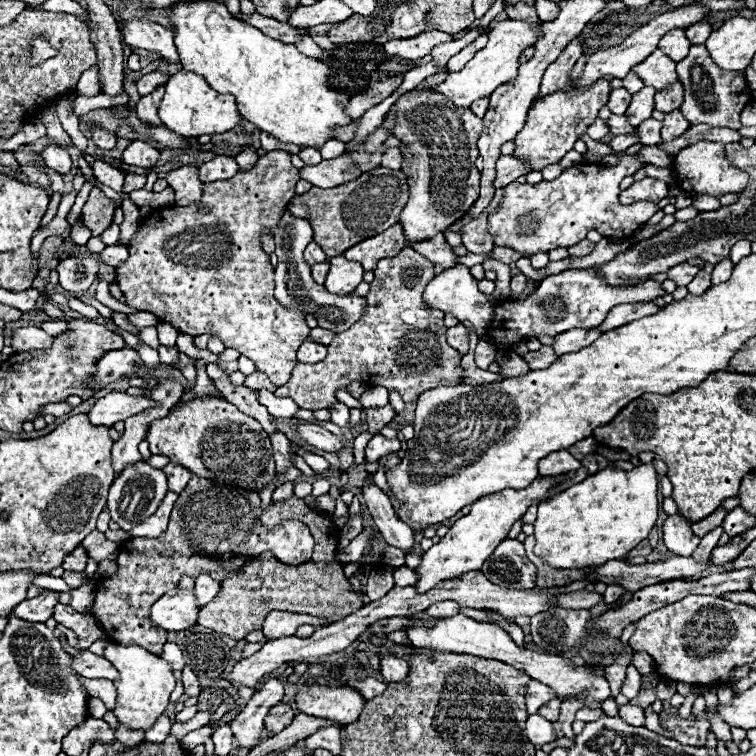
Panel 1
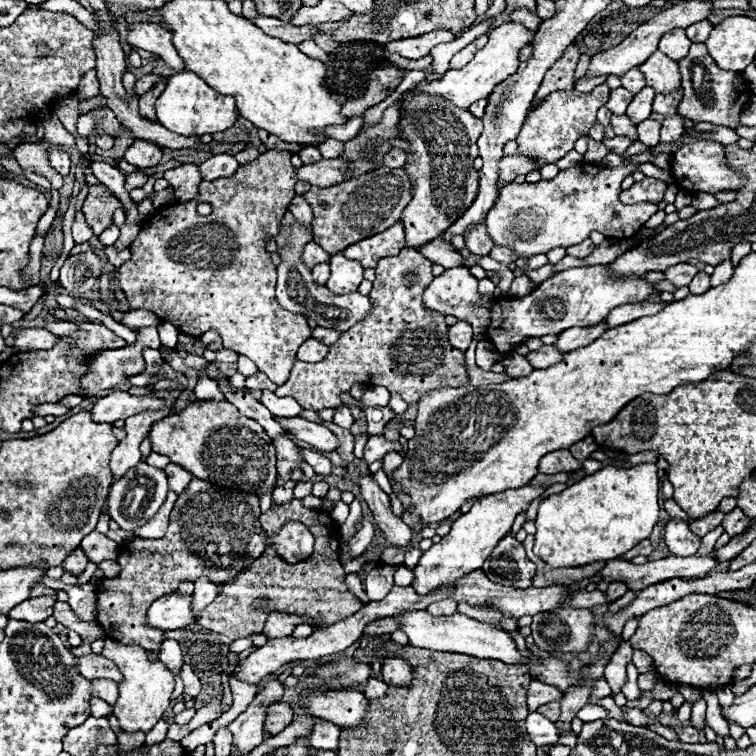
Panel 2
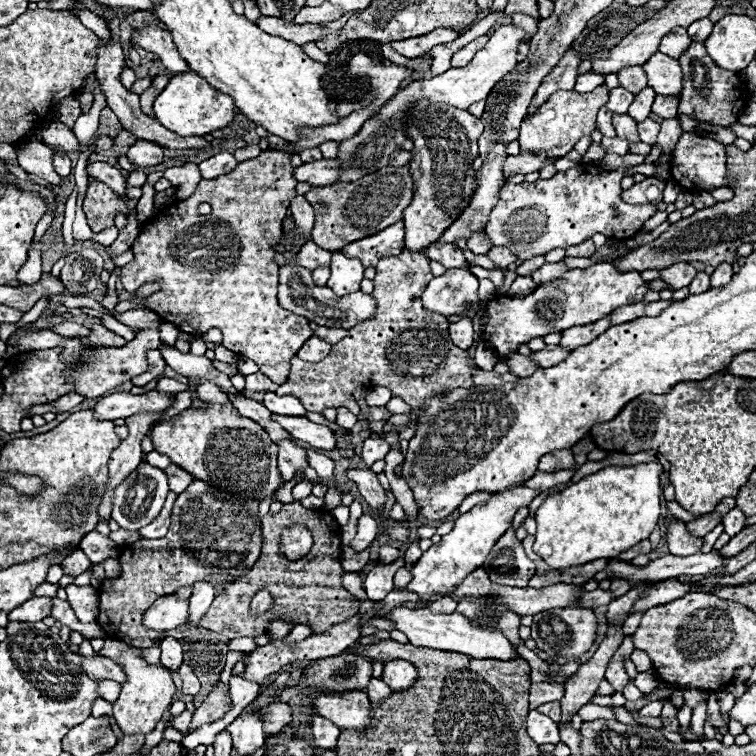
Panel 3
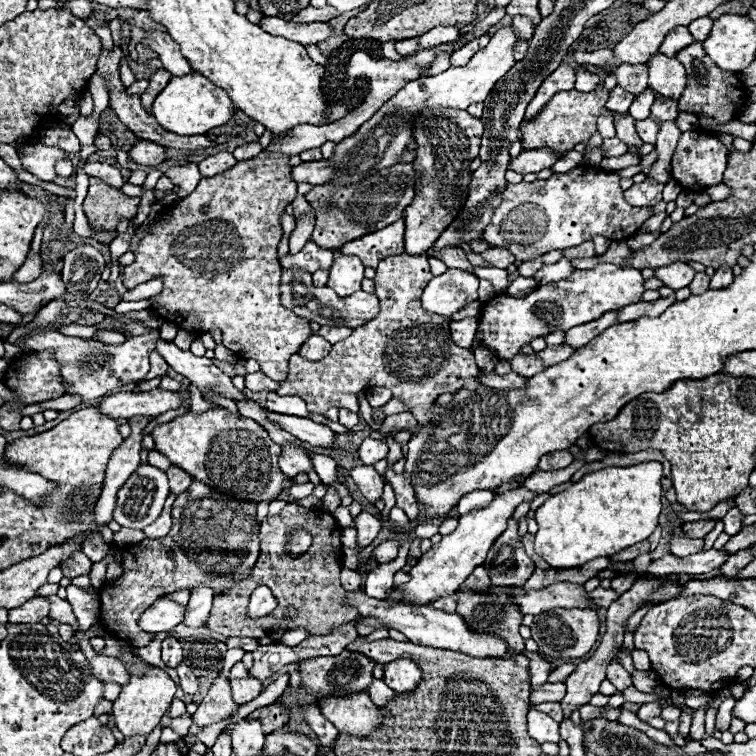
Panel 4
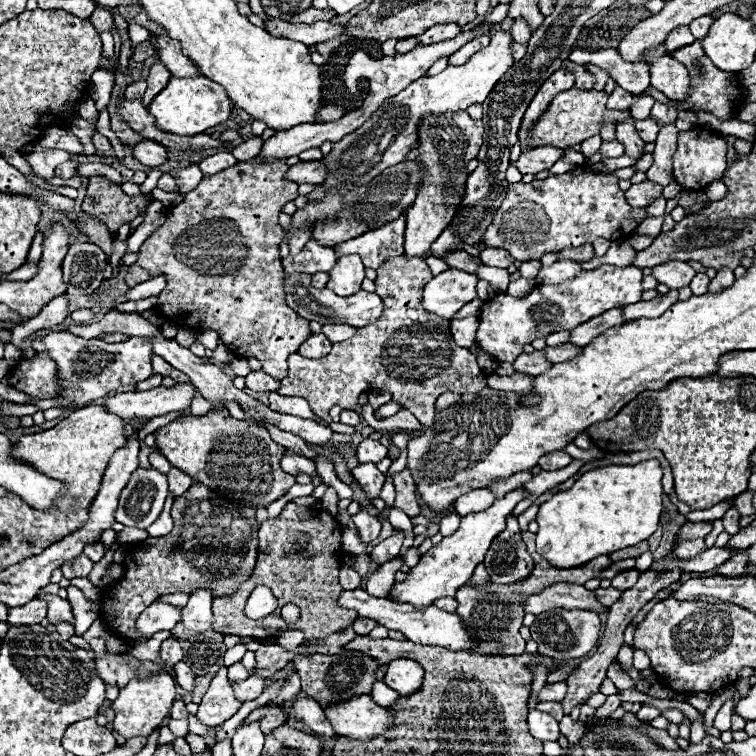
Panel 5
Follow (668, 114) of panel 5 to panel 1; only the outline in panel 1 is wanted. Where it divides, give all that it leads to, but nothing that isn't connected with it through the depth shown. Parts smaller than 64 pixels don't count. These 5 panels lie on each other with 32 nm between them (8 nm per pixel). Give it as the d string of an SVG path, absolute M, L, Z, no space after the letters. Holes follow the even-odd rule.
M674 82L672 86L656 92L656 110L668 114L672 110L676 110L680 106L680 102L684 100L684 88L680 88L680 82Z

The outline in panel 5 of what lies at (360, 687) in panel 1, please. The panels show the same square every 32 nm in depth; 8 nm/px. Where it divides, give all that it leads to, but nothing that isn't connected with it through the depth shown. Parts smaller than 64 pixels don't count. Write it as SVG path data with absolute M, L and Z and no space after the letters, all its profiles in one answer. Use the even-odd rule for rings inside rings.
M376 680L376 686L372 686L372 700L380 706L390 706L392 702L396 702L400 698L400 694L396 694L396 690L388 688L384 682Z

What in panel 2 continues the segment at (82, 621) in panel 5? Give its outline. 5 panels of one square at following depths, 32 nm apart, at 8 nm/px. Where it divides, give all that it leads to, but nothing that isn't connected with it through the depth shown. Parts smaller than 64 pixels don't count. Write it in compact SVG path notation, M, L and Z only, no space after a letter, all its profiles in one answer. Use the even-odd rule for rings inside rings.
M46 575L42 577L39 584L51 587L55 590L64 590L70 598L68 604L72 606L72 610L84 618L84 620L92 620L96 618L96 586L92 584L84 584L84 586L70 586L59 580L52 580Z

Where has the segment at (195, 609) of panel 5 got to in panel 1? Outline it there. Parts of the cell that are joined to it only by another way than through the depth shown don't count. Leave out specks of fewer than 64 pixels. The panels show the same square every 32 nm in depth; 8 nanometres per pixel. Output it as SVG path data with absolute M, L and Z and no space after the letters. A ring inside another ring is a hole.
M200 574L200 576L196 578L196 588L194 588L194 592L196 592L196 600L198 600L200 606L212 602L212 598L218 594L218 590L220 590L220 582L212 580L208 574Z

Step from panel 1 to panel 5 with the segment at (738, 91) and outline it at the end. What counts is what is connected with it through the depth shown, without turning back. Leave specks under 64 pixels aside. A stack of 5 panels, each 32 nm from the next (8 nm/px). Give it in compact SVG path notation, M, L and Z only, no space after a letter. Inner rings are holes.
M694 42L690 46L678 48L674 52L674 58L678 62L682 62L686 66L686 70L690 72L690 96L684 98L684 110L704 110L708 114L714 114L720 120L730 120L732 112L736 106L742 104L742 92L740 92L740 80L736 74L724 74L722 70L716 70L716 66L712 66L712 62L708 62L704 50L700 50L700 42Z

